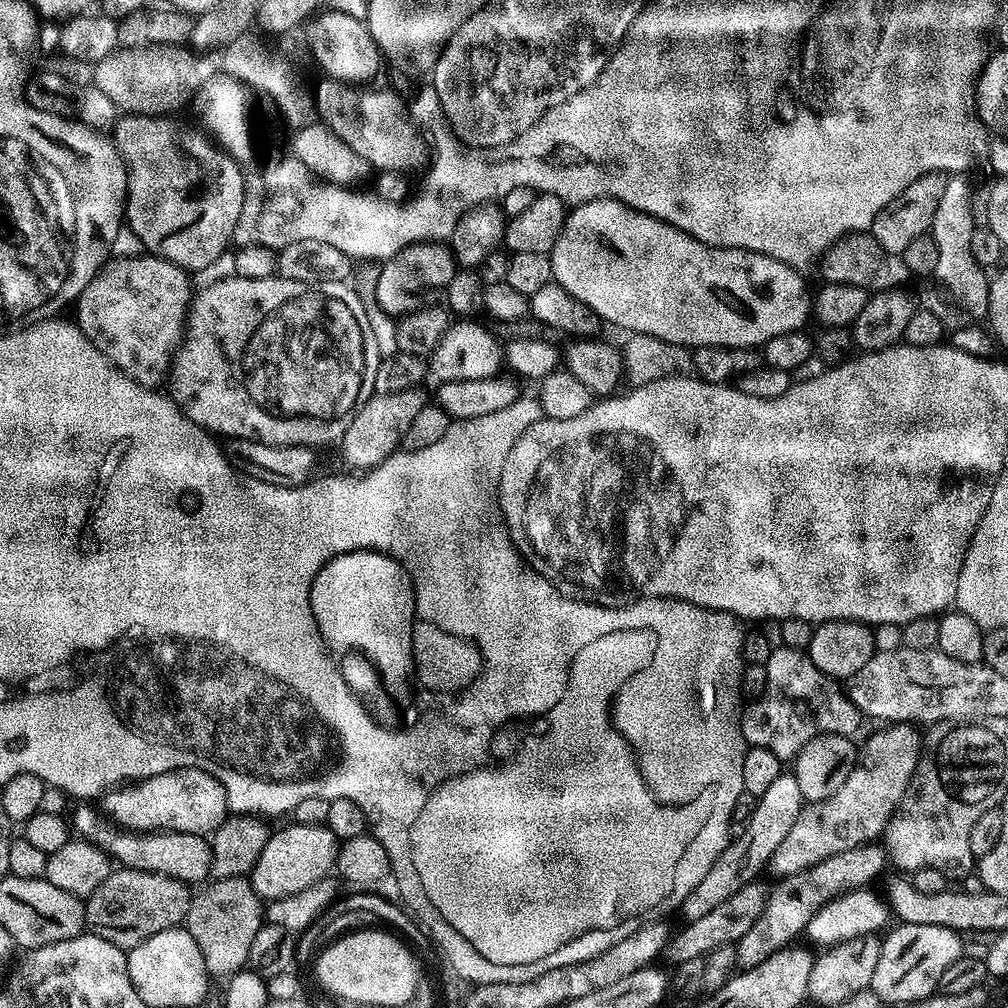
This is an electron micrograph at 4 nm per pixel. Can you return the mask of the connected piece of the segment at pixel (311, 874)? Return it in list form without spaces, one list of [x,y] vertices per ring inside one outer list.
[[[292,822],[289,825],[289,828],[280,828],[277,832],[275,829],[269,835],[266,846],[262,846],[262,854],[258,854],[251,870],[252,889],[261,901],[286,898],[286,894],[298,894],[298,890],[314,886],[333,871],[338,847],[336,835],[323,824],[302,826]]]

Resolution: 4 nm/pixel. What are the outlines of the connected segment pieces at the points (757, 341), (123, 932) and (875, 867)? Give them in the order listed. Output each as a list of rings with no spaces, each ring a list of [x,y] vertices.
[[[591,200],[585,204],[575,205],[567,213],[562,234],[558,234],[558,242],[554,242],[552,251],[552,274],[555,283],[561,284],[567,292],[574,294],[578,302],[586,302],[594,314],[598,314],[601,321],[617,324],[620,328],[629,328],[629,333],[644,333],[656,339],[664,340],[667,344],[683,345],[691,350],[702,346],[730,346],[731,348],[759,349],[770,338],[778,338],[778,334],[790,334],[801,331],[805,327],[808,316],[814,312],[814,296],[808,293],[808,284],[801,273],[790,267],[786,262],[778,262],[778,258],[770,258],[766,254],[758,254],[754,250],[741,248],[715,248],[709,244],[698,242],[690,234],[662,222],[645,212],[634,210],[626,206],[621,200]]]
[[[120,866],[109,871],[106,882],[102,882],[102,886],[94,890],[94,894],[86,897],[84,923],[90,929],[91,935],[106,938],[106,942],[114,942],[114,946],[127,950],[146,942],[146,938],[154,934],[162,934],[162,930],[181,927],[188,919],[193,895],[193,889],[174,876]]]
[[[873,842],[842,850],[840,854],[834,854],[809,868],[777,879],[776,886],[774,884],[771,887],[768,895],[766,910],[762,910],[762,918],[758,918],[758,922],[754,922],[754,926],[750,926],[750,930],[746,930],[746,934],[742,934],[742,938],[734,946],[739,967],[753,968],[766,962],[770,954],[789,947],[795,941],[792,939],[807,929],[812,915],[829,904],[835,896],[871,885],[871,880],[883,870],[884,860],[886,864],[885,849],[879,843]]]

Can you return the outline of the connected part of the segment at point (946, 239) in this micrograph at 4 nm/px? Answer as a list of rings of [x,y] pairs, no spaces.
[[[952,174],[948,176],[946,191],[938,201],[938,210],[934,213],[934,222],[930,235],[938,246],[938,266],[935,279],[940,279],[948,296],[965,312],[965,317],[980,322],[987,317],[990,302],[990,276],[978,262],[974,262],[974,254],[970,250],[970,241],[974,238],[974,230],[978,227],[976,212],[972,209],[972,184],[967,175]]]

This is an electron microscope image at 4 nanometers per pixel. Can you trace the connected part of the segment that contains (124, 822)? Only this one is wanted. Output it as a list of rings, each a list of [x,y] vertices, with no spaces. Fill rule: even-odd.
[[[176,768],[173,772],[151,776],[149,780],[134,782],[118,789],[113,789],[105,795],[105,811],[110,812],[109,817],[121,827],[134,828],[139,824],[138,816],[151,816],[149,824],[156,830],[169,830],[173,832],[196,832],[202,837],[216,831],[218,825],[229,819],[228,799],[226,790],[210,774],[206,774],[200,768]]]

